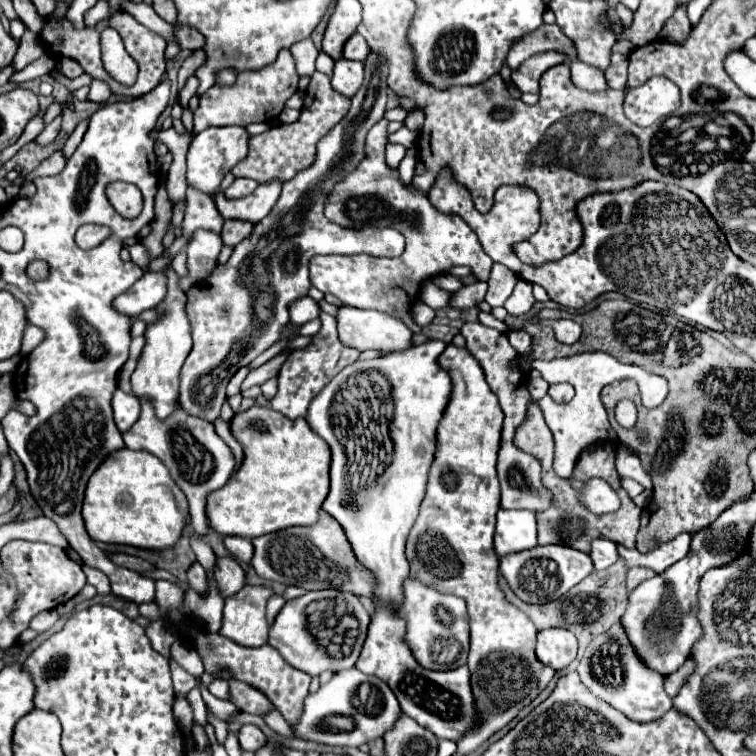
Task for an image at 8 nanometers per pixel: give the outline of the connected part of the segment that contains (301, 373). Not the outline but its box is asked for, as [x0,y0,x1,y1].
[270,313,360,419]

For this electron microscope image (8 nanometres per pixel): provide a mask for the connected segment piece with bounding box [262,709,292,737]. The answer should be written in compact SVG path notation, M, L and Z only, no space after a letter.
M270 709L268 713L262 715L262 719L264 719L266 725L268 725L270 729L274 729L276 733L280 733L280 735L284 735L284 737L292 737L288 723L282 719L282 713L280 713L278 709Z

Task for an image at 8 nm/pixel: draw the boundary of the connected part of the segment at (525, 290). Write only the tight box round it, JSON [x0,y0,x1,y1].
[504,281,534,317]

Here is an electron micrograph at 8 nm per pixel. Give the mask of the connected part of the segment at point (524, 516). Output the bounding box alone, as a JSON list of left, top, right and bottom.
[494,511,536,557]

